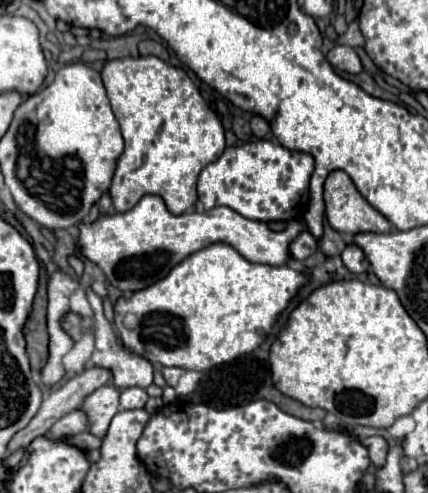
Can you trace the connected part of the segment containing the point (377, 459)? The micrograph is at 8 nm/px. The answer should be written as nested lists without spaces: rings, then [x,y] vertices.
[[[368,437],[362,441],[362,445],[368,449],[372,465],[382,467],[382,461],[386,459],[386,441],[382,441],[382,437]]]

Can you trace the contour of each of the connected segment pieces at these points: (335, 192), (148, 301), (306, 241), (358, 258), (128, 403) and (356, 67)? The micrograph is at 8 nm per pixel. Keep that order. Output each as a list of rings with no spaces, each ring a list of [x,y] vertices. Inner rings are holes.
[[[332,171],[324,183],[326,217],[334,231],[358,233],[388,233],[390,221],[378,213],[354,187],[344,171]]]
[[[214,243],[186,257],[168,273],[168,277],[150,285],[150,289],[132,293],[130,299],[118,299],[114,307],[114,323],[124,347],[140,357],[146,357],[150,363],[160,363],[162,367],[208,371],[258,349],[272,331],[278,317],[290,305],[290,299],[294,299],[306,283],[310,283],[310,273],[296,271],[290,265],[272,267],[250,263],[228,243]]]
[[[304,231],[300,233],[290,245],[288,245],[288,253],[290,253],[290,261],[304,261],[308,255],[312,255],[318,249],[314,237]]]
[[[348,243],[342,251],[342,261],[352,273],[364,273],[368,269],[368,261],[364,257],[364,251],[356,243]]]
[[[128,387],[120,393],[120,405],[122,409],[142,409],[148,401],[148,395],[140,387]]]
[[[336,45],[328,51],[326,59],[332,63],[332,67],[340,69],[340,71],[346,71],[346,73],[352,73],[352,75],[358,75],[362,71],[362,63],[356,55],[356,51],[348,45]]]

